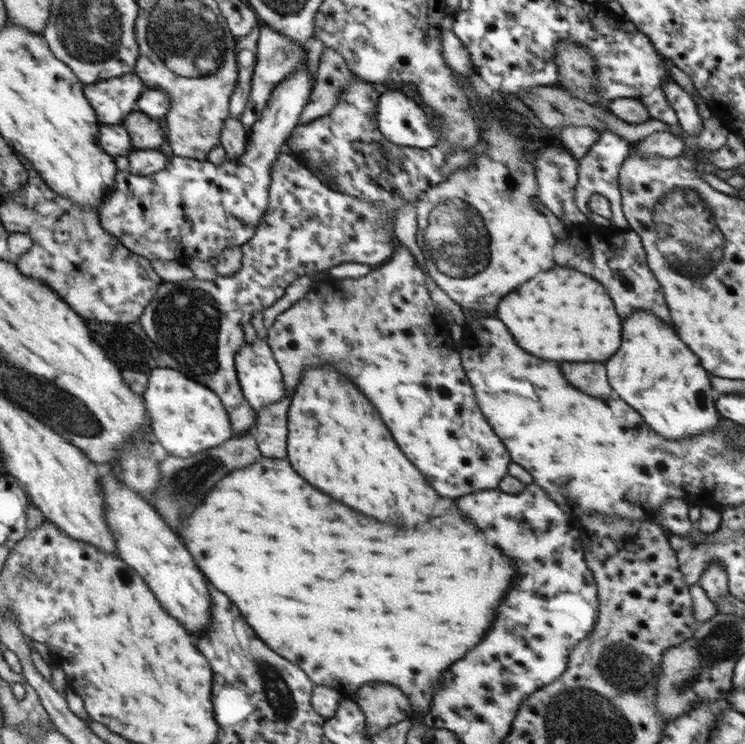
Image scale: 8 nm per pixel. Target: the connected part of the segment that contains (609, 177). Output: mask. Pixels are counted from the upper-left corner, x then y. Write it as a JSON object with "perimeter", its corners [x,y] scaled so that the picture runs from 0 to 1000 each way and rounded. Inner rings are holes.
{"perimeter":[[[820,175],[805,176],[805,185],[800,194],[784,207],[777,215],[779,241],[774,242],[773,250],[773,273],[776,280],[785,288],[795,285],[791,269],[796,262],[807,261],[812,263],[820,274],[820,298],[821,305],[834,309],[842,309],[844,297],[839,292],[835,280],[835,262],[831,251],[831,228],[838,215],[844,208],[846,191],[839,188],[832,179]]]}

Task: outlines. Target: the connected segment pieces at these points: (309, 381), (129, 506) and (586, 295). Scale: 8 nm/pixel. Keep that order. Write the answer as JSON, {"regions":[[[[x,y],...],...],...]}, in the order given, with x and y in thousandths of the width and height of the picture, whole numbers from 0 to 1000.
{"regions":[[[[448,491],[416,493],[408,500],[408,508],[400,515],[400,532],[395,532],[395,548],[388,551],[387,574],[385,613],[392,629],[435,664],[464,675],[464,680],[483,691],[532,707],[558,707],[577,696],[588,664],[532,599],[499,540],[478,522],[467,504],[459,503]]],[[[137,626],[136,649],[141,652],[145,672],[146,706],[162,739],[161,749],[195,777],[207,796],[212,796],[212,804],[223,812],[228,825],[239,828],[239,833],[266,856],[275,853],[279,841],[285,841],[285,800],[258,742],[201,669],[169,651],[148,633],[149,628]]],[[[749,358],[725,366],[711,382],[695,387],[690,398],[679,398],[667,414],[664,425],[679,430],[695,462],[730,484],[805,487],[816,484],[832,468],[835,433],[819,398],[803,376],[770,360]]]]}

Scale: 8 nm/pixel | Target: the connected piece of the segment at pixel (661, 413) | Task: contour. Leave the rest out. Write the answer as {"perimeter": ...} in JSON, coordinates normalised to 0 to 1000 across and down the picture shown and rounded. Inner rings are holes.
{"perimeter":[[[851,418],[840,427],[840,462],[835,462],[835,473],[830,473],[824,484],[813,487],[813,495],[819,500],[819,516],[824,516],[824,524],[835,532],[835,538],[855,550],[867,570],[895,590],[930,589],[957,578],[966,569],[968,559],[958,543],[966,530],[953,519],[950,503],[940,492],[937,478],[921,468],[919,458],[913,457],[902,435],[898,437],[875,418]]]}

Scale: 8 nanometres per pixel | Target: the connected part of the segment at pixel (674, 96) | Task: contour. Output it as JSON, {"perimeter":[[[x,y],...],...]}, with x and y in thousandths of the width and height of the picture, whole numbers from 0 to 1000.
{"perimeter":[[[901,103],[893,108],[889,117],[891,117],[899,141],[909,149],[909,156],[913,159],[911,168],[917,172],[918,180],[940,183],[944,163],[937,155],[930,130],[923,128]]]}

